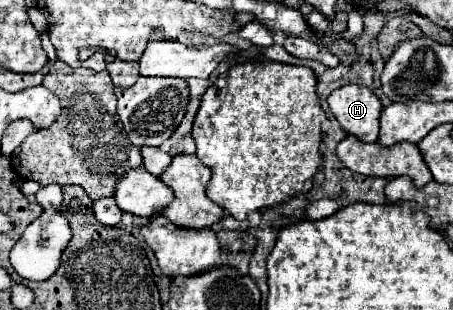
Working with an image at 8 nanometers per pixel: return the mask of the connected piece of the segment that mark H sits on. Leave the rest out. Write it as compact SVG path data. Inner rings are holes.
M344 85L328 95L328 107L348 135L364 143L378 139L378 117L382 111L380 99L368 87Z

